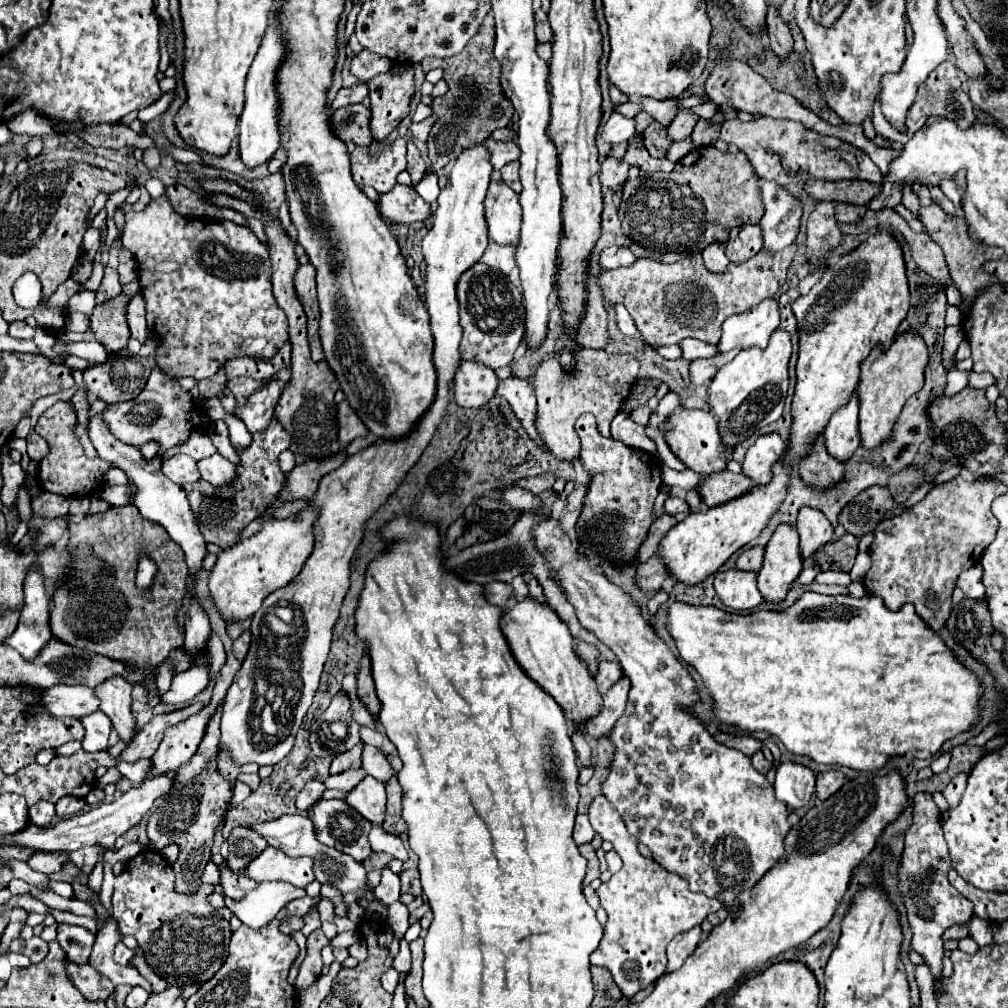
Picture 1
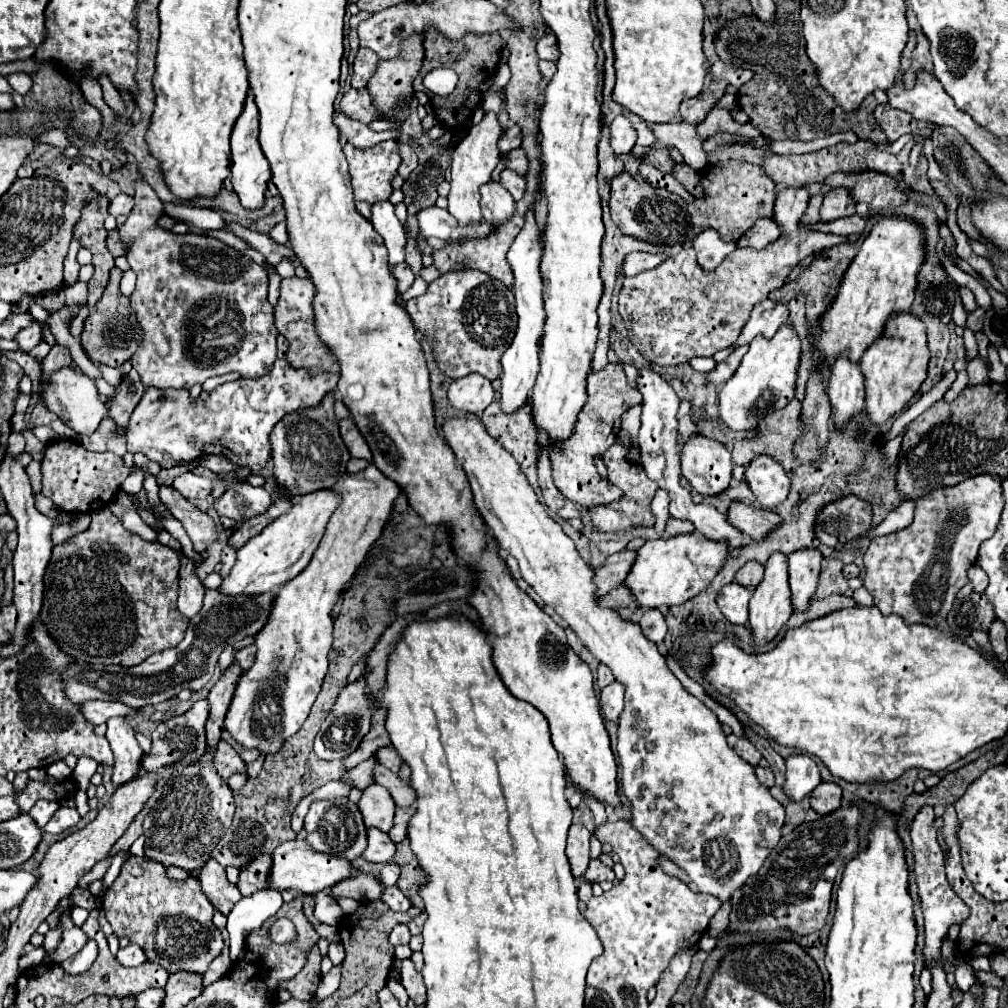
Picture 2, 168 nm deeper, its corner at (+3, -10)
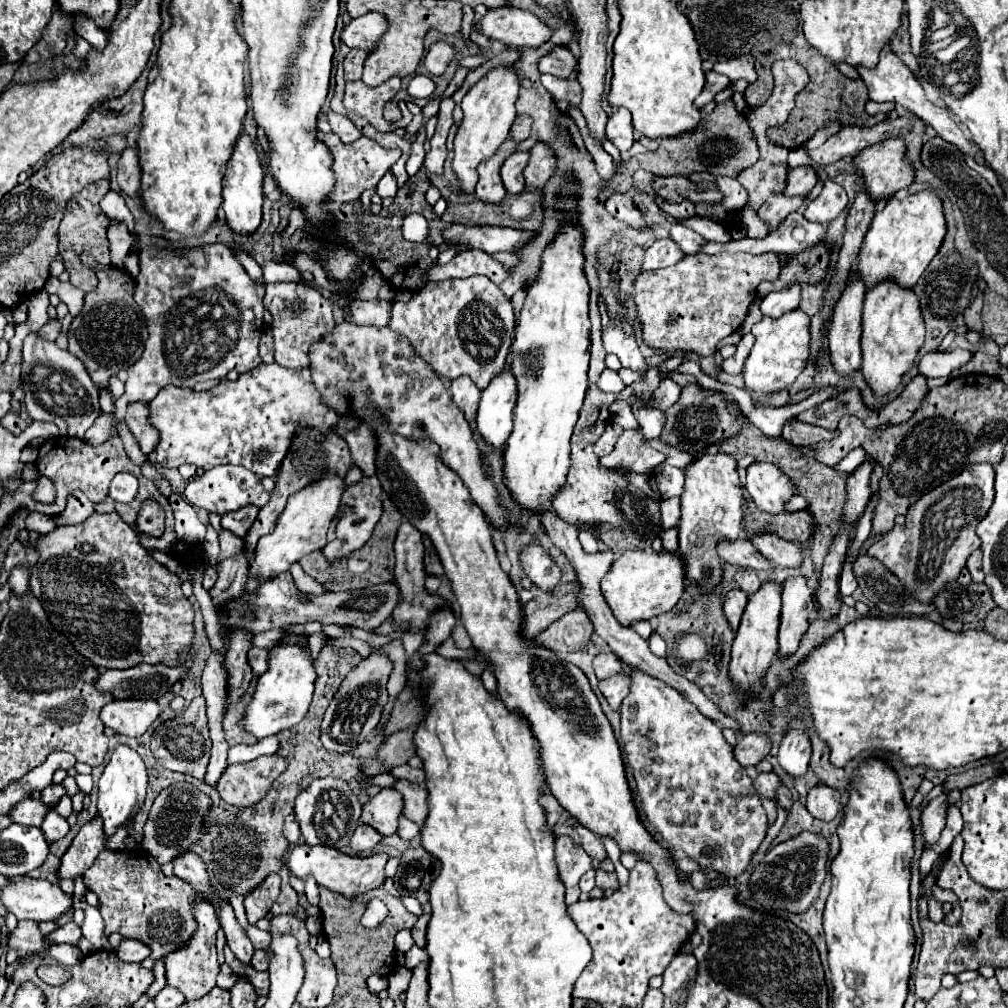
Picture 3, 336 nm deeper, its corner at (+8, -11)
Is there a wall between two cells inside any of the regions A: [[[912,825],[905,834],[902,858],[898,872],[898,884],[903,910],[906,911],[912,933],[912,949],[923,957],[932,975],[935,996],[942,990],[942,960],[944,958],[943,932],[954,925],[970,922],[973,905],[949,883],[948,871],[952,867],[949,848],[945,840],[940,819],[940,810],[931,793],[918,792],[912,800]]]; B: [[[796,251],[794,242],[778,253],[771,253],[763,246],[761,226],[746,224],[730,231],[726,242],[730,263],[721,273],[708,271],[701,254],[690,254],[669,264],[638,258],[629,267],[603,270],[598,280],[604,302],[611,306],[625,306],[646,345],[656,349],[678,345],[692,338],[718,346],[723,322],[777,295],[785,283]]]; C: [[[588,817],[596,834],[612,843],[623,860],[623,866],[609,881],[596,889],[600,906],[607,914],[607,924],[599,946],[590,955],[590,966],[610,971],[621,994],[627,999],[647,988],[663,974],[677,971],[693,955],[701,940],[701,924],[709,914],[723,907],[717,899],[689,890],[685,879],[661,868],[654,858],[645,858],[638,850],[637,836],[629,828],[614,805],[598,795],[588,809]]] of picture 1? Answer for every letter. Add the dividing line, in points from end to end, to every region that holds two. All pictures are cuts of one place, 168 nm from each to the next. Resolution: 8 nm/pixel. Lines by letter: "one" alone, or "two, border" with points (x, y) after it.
A: one
B: two, border (763, 248), (744, 261), (730, 262)
C: two, border (699, 926), (696, 925), (680, 932), (668, 944), (665, 949), (667, 961), (665, 973)

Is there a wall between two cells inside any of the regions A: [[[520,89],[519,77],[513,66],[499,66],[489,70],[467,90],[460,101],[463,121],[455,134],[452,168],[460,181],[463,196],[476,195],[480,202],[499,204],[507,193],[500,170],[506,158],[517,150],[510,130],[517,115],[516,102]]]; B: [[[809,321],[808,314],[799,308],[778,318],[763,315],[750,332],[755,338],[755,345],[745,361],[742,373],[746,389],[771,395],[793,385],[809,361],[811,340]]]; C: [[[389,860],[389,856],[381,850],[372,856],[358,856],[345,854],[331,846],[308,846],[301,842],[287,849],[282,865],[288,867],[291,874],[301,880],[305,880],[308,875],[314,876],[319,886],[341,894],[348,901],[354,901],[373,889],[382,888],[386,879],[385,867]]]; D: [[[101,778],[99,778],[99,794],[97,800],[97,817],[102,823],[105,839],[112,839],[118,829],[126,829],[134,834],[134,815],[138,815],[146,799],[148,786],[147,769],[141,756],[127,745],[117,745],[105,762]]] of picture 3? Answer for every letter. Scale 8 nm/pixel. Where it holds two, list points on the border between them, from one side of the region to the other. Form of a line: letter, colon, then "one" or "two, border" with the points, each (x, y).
A: two, border (509, 137), (496, 149), (491, 157), (478, 164), (477, 180), (473, 193)
B: one
C: one
D: one

